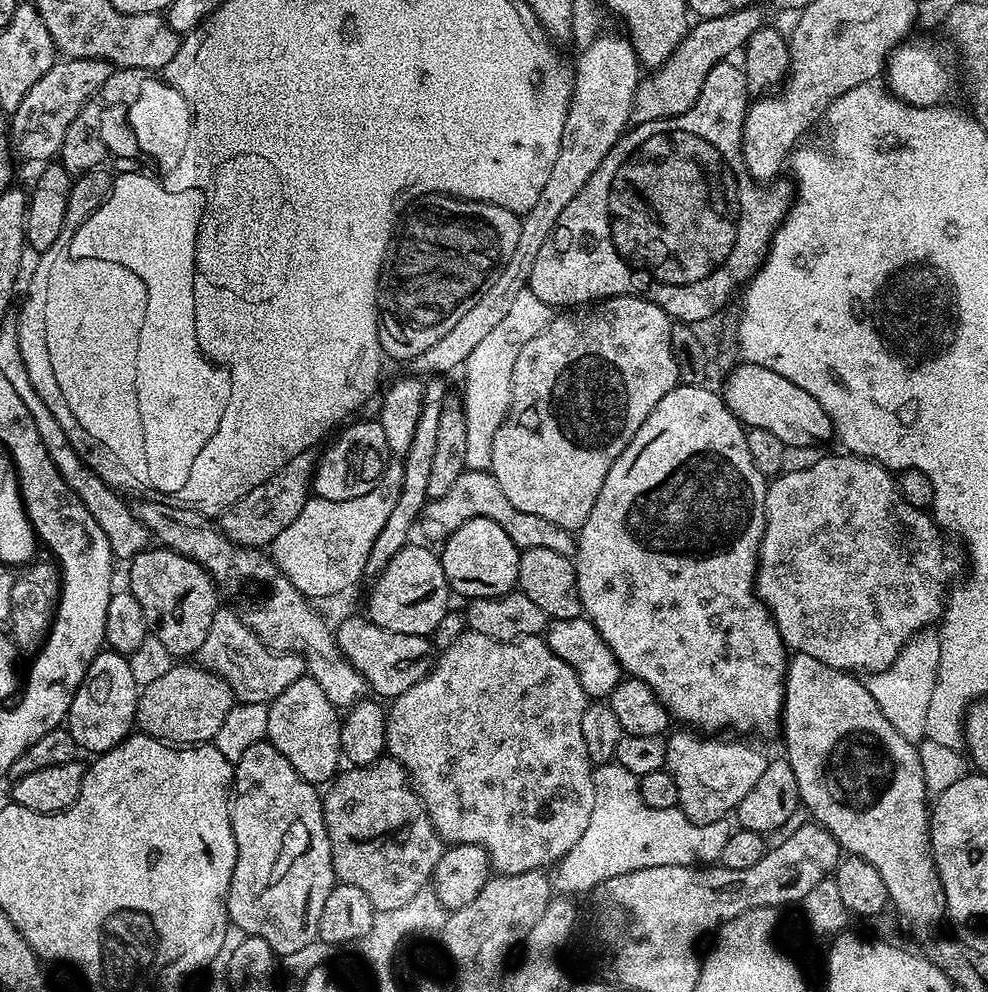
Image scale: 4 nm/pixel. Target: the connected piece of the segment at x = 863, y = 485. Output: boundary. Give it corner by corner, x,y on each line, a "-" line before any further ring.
821,455
820,460
814,462
814,466
806,470
784,472
768,484
764,507
764,537
760,543
760,562
756,565
756,595
768,606
772,621
778,626
780,637
789,649
810,654
810,658
818,658
818,662
826,662
826,666
843,668
853,674
884,672
892,667
904,645
916,633
931,629
934,622
944,615
950,585
961,575
960,560
944,545
945,533
940,525
925,509
923,512
922,509
915,508
900,493
900,488
892,477
895,475
889,469
876,460
866,459
865,456
843,455

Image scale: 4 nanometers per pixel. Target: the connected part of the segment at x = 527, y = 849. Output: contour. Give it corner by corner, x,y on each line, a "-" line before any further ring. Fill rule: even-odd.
465,630
458,642
439,653
431,672
427,672
410,690
391,701
387,709
386,752
397,760
410,774
410,783
420,795
424,809
428,811
430,822
436,828
440,839
453,844
477,844
486,850
488,863
499,875
514,876
527,872
551,869
559,864
562,857
582,838
594,811
594,782
592,781
593,763
586,754
586,741
582,739
582,714
588,709
590,698
582,690
574,670
550,650
547,639
540,636
525,636
523,640
495,640

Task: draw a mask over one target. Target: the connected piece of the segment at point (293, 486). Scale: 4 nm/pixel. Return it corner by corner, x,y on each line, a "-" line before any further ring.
312,450
290,458
290,462
286,462
273,476
266,478
266,482
254,486
254,490
250,490
242,498
238,498
238,502
234,502
219,514
220,531
224,532
226,538
230,538
235,544
241,544
247,548
263,549
265,546
271,545
272,540
278,538
278,534
282,534
282,530
286,530
286,526
290,526
290,522
294,522
294,518
298,518
298,514
302,512
302,506
306,506
306,502
310,498
312,477
317,463
317,453

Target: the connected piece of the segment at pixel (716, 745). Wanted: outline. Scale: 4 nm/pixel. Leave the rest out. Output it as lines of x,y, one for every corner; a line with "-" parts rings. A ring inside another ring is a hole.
692,730
673,731
667,737
666,746
666,769
674,778
674,786
678,786
678,807
681,812
690,818
690,822
695,824
709,824
731,817
737,806
754,790
754,785
758,783
758,778
766,770
769,762
767,755
763,756
756,748
751,748
748,744
743,744
740,740
720,740
724,738
713,738
708,734
697,734

